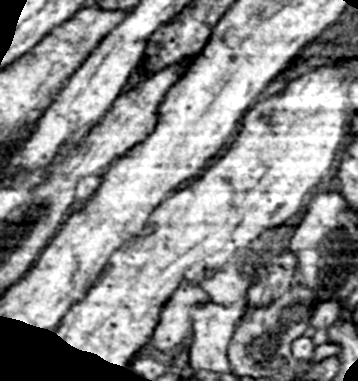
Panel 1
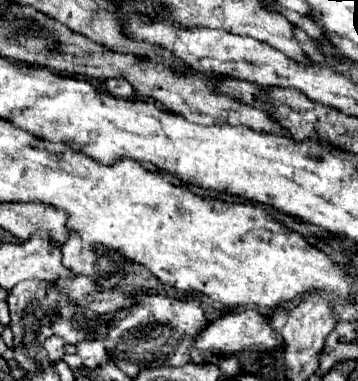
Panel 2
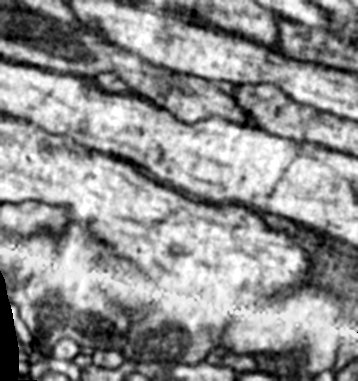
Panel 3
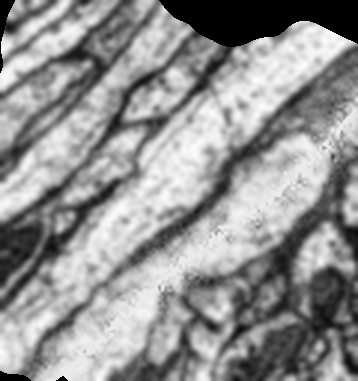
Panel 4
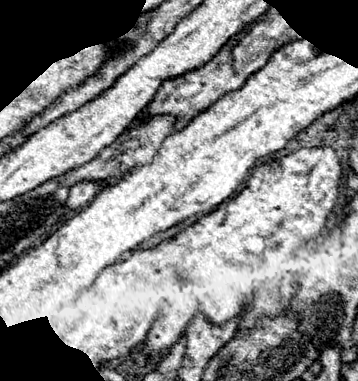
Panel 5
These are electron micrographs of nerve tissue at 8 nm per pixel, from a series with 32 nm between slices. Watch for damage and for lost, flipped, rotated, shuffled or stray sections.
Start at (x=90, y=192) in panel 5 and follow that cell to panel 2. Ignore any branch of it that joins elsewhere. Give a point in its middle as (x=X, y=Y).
(x=117, y=87)

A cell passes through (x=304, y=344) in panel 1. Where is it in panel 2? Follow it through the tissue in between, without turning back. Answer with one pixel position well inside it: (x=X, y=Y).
(x=55, y=345)

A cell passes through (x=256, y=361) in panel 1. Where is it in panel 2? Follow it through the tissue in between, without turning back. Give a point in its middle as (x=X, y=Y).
(x=39, y=309)

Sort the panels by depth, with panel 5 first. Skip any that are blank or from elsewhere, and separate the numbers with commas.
5, 4, 3, 1, 2

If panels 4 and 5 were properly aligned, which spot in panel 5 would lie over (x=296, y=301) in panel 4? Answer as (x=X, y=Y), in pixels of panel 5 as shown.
(x=297, y=319)

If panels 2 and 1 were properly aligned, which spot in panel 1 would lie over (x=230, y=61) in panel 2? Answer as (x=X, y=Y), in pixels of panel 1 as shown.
(x=106, y=76)

